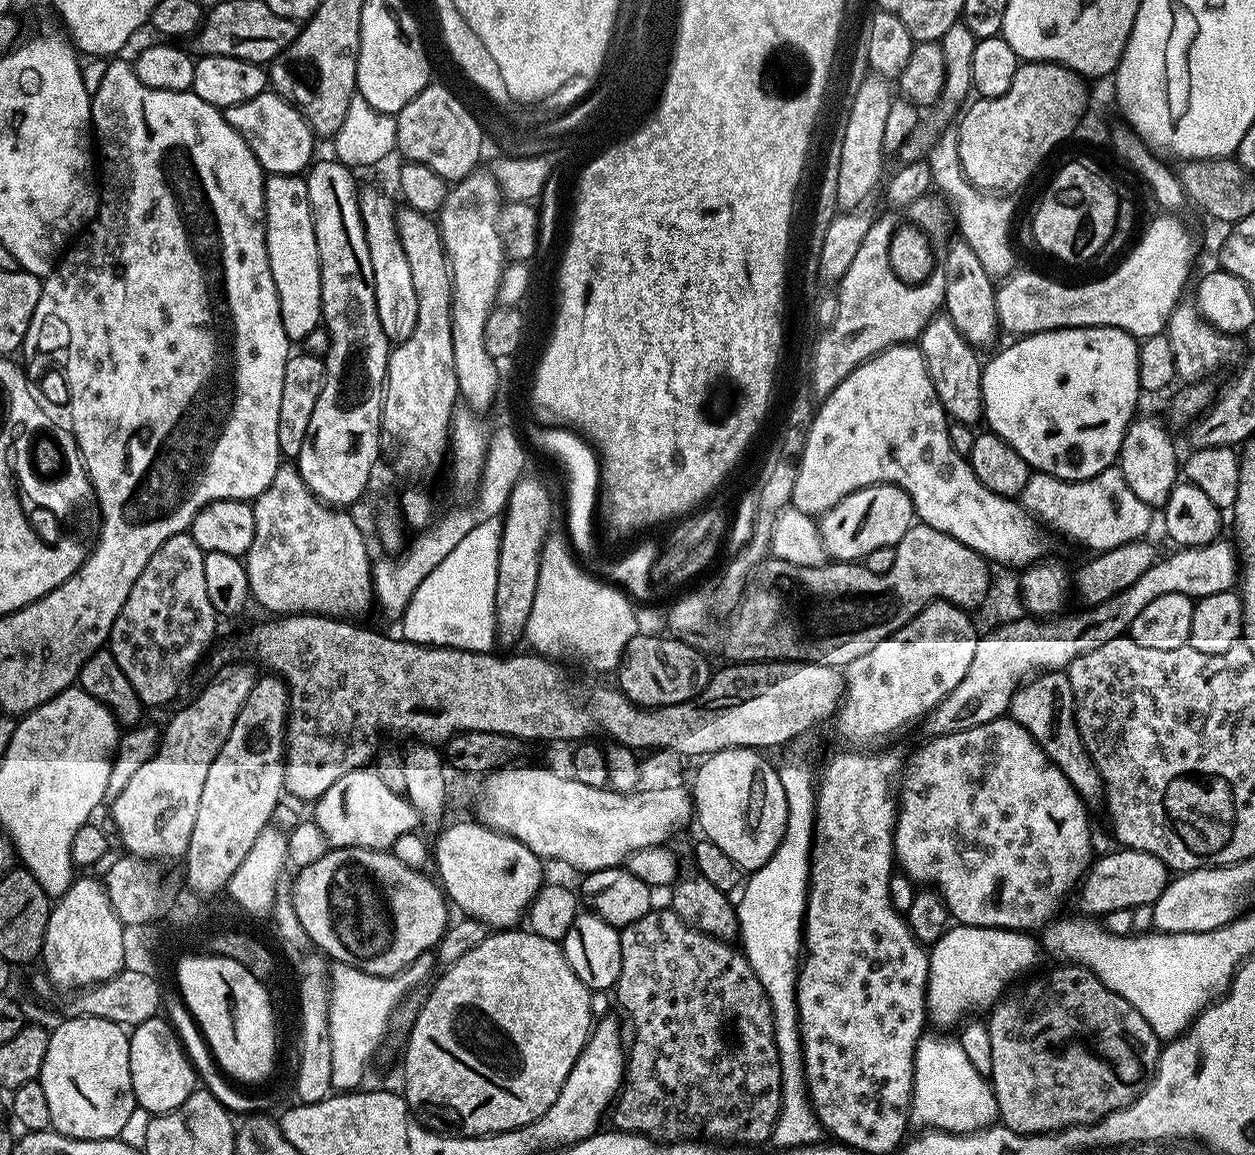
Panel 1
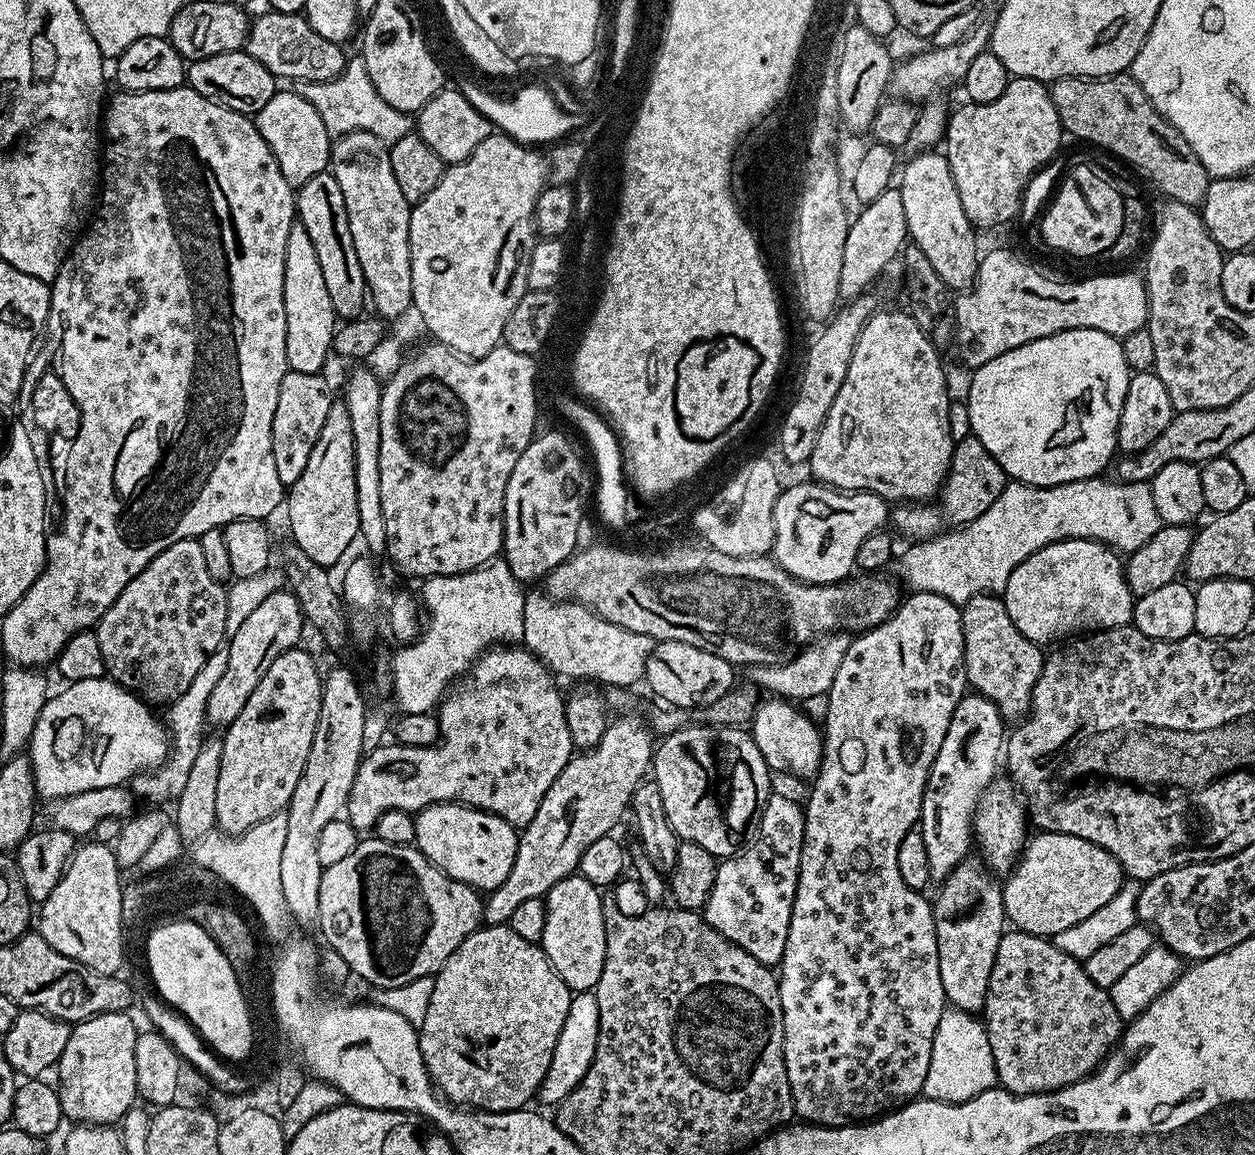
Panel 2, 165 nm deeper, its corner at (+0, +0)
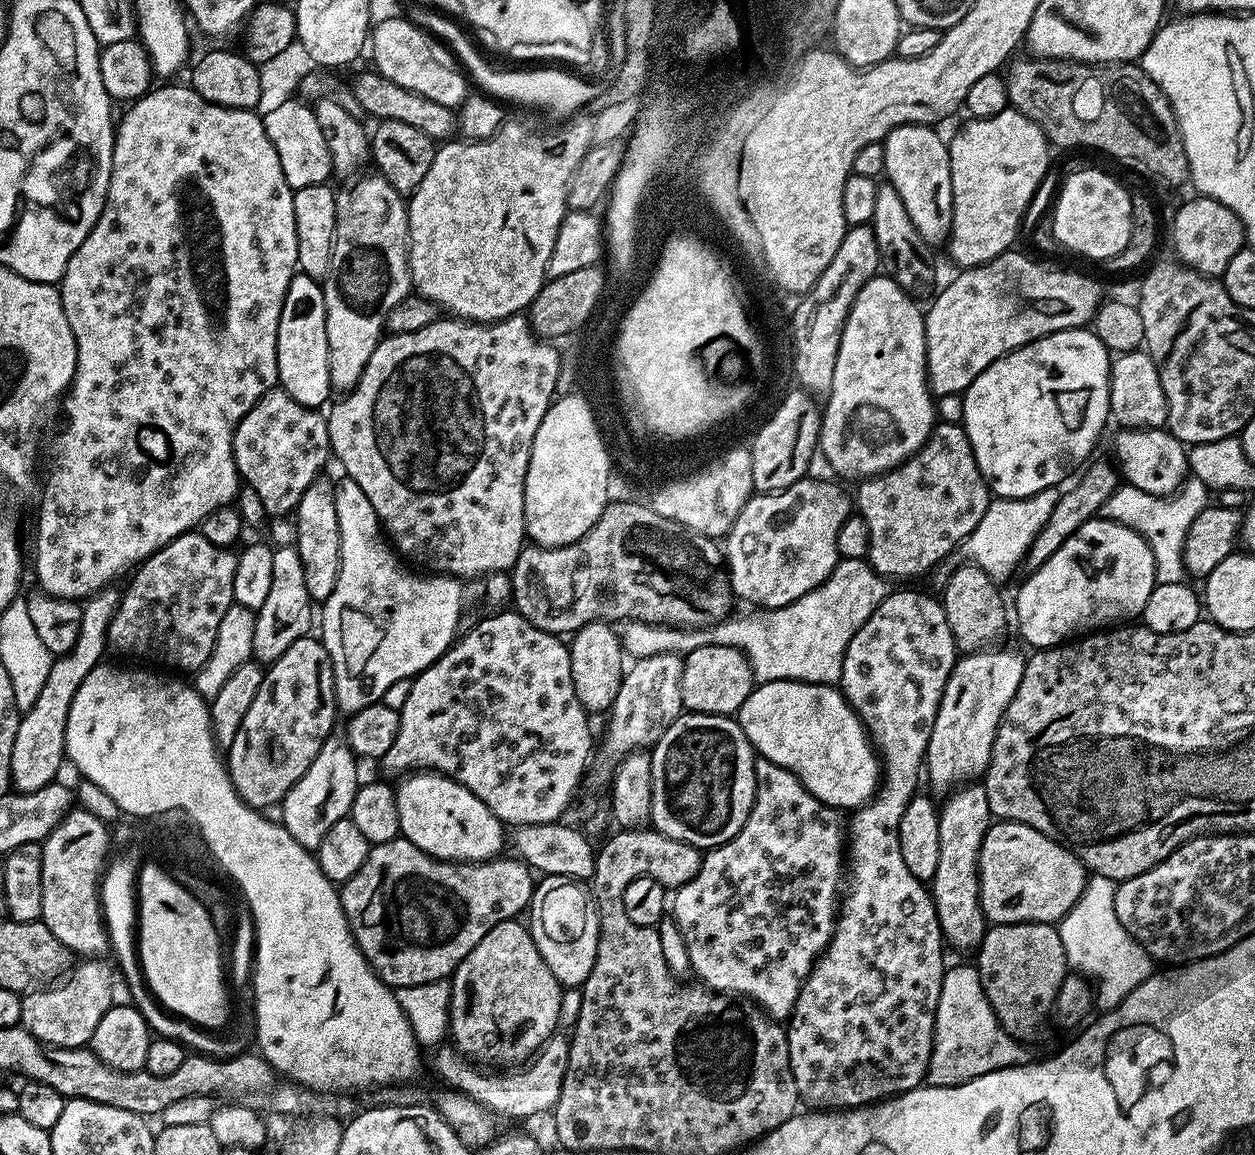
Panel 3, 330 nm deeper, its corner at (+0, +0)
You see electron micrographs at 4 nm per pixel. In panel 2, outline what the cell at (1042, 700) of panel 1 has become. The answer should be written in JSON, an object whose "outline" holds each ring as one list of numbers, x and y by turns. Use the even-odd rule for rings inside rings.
{"outline":[[999,595,971,596,960,608,960,617,964,635,964,669,971,691,994,702,1005,721,1019,721,1029,711,1032,687,1042,674,1045,649,1014,626,1014,618,1010,618]]}

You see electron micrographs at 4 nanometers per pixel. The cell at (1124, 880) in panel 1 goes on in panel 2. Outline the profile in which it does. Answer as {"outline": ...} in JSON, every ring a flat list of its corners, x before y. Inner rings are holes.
{"outline":[[1040,830,1025,843,1020,859,1003,881,1004,914,1007,923,1019,931,1055,938,1062,930,1078,926,1082,918,1090,918,1094,910,1102,910,1125,879,1124,869,1102,846,1074,838,1074,834]]}

